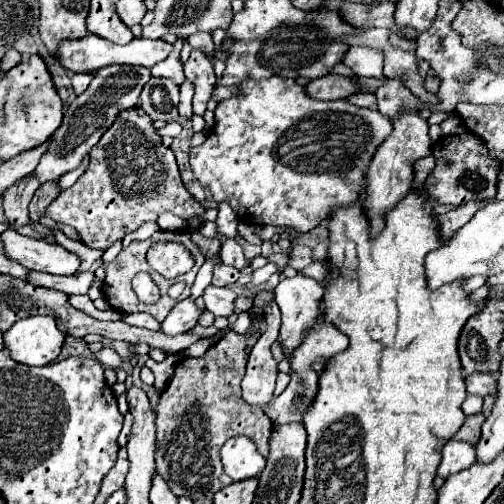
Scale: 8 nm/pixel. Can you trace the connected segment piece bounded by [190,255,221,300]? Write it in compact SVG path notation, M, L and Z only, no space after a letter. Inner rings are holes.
M215 256L214 258L210 258L210 260L206 260L205 263L199 269L195 282L191 288L191 298L193 300L202 296L205 288L211 284L213 277L213 268L214 266L220 262L220 256Z

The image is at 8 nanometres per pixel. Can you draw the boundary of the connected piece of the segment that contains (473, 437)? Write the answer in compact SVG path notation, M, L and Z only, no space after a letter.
M476 414L476 416L468 416L466 422L462 424L462 428L454 434L454 440L464 440L470 444L478 444L480 440L480 426L484 424L484 414Z

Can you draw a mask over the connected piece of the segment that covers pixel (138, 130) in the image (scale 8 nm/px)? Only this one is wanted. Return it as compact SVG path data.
M128 108L120 112L120 116L116 116L114 124L104 132L100 142L92 148L86 172L76 180L74 186L62 190L60 196L46 208L46 214L52 220L56 220L58 224L74 226L82 234L84 244L98 250L110 248L114 242L122 240L130 232L136 232L146 222L156 222L160 212L172 212L182 220L190 222L192 218L202 216L204 208L184 188L174 152L162 144L162 136L156 134L152 120L140 108Z

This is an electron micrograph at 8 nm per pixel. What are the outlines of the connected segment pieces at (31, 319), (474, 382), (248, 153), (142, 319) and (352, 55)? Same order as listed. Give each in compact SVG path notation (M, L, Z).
M28 316L4 332L4 346L10 350L12 360L28 366L54 362L64 340L66 336L52 316Z
M474 372L472 376L466 376L466 388L468 388L468 394L486 396L496 390L496 378L492 374L484 374L484 372L476 374Z
M272 76L268 80L244 80L244 84L240 84L240 96L230 96L228 100L218 102L214 114L216 114L216 122L214 128L208 132L204 144L192 148L190 152L190 166L194 176L198 178L198 182L210 190L214 202L228 202L232 206L232 210L236 212L240 222L250 220L250 223L256 225L273 225L273 226L290 226L296 228L298 232L310 232L312 228L316 228L322 220L330 218L330 212L334 212L336 206L340 208L348 208L352 204L356 204L360 200L360 194L364 190L364 174L372 162L372 156L376 154L376 148L380 148L380 144L392 134L392 120L384 114L380 114L378 110L372 108L360 108L354 106L346 100L330 100L330 102L318 102L312 100L308 96L304 96L304 88L294 84L292 78L284 78L284 76Z
M124 312L124 314L120 314L120 320L126 324L132 324L132 326L142 326L148 330L160 330L160 322L152 314L146 314L146 312L132 312L132 314Z
M350 46L348 52L342 58L342 64L346 64L356 76L368 76L368 78L382 78L384 70L384 52L370 46Z

